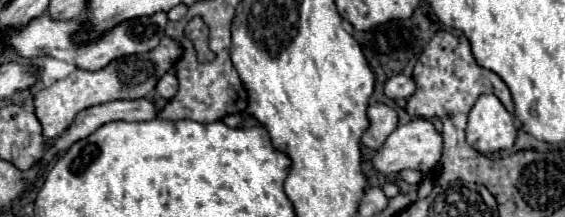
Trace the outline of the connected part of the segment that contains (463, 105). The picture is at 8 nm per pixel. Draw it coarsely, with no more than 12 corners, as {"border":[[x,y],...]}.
{"border":[[441,30],[413,68],[413,118],[469,112],[507,84],[481,68],[463,34]]}

